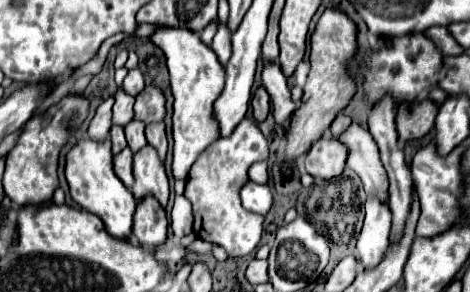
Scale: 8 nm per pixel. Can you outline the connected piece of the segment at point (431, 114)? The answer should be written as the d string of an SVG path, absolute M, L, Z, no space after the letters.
M430 98L418 102L410 114L404 114L404 110L400 110L396 116L396 128L400 140L408 142L426 136L434 128L436 114L438 114L438 104L432 102Z

